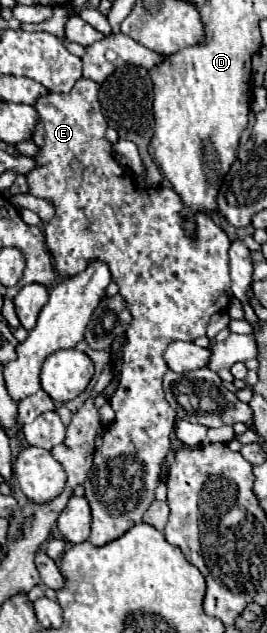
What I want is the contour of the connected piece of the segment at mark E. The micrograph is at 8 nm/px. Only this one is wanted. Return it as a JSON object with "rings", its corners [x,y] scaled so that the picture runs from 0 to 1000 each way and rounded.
{"rings":[[[300,125],[270,147],[210,150],[180,147],[127,166],[157,185],[135,197],[120,223],[150,232],[135,245],[142,264],[120,267],[97,283],[112,305],[202,321],[210,340],[172,352],[165,371],[187,403],[202,406],[210,428],[240,438],[270,438],[322,425],[352,406],[382,406],[412,419],[419,441],[449,453],[449,466],[472,472],[494,494],[487,520],[472,523],[472,545],[457,551],[457,583],[442,599],[442,615],[412,637],[434,652],[419,675],[382,687],[382,709],[352,716],[360,769],[322,769],[322,788],[345,804],[345,845],[330,858],[382,864],[442,848],[457,848],[494,829],[532,823],[539,807],[577,791],[577,773],[599,763],[599,738],[637,712],[637,687],[652,681],[652,646],[622,640],[607,627],[607,596],[629,586],[614,573],[614,551],[644,539],[727,539],[772,529],[779,507],[801,494],[846,491],[869,472],[861,428],[854,428],[854,371],[779,343],[734,340],[742,368],[734,378],[697,374],[682,365],[682,318],[637,295],[517,302],[494,276],[419,248],[412,226],[397,223],[397,188],[367,163],[367,134],[337,125]]]}

